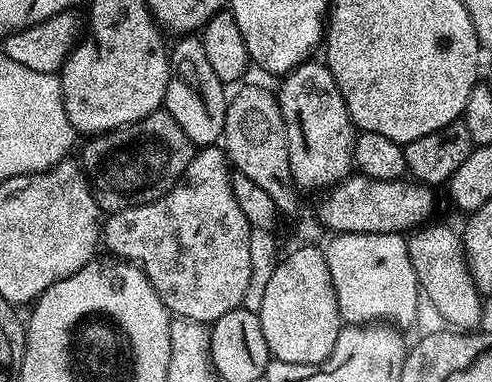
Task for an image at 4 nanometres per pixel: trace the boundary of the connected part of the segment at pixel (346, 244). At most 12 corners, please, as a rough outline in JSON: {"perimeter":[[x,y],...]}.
{"perimeter":[[400,233],[325,244],[348,325],[407,322],[421,297]]}

